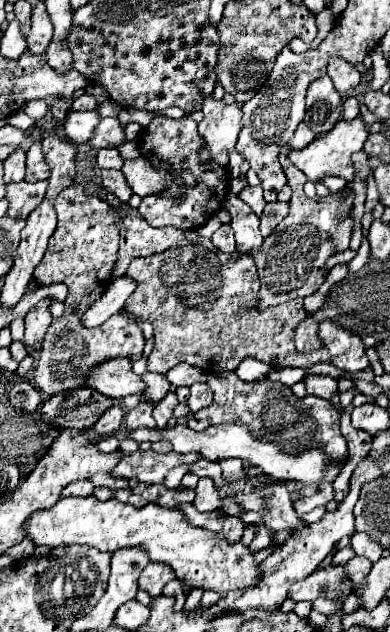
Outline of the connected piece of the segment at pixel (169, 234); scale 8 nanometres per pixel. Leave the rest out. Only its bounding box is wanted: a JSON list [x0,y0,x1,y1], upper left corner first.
[113,217,197,279]

